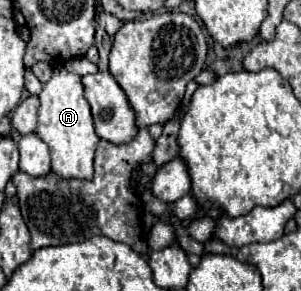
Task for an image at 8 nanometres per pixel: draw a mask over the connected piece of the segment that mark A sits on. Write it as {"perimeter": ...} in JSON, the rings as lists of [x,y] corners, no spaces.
{"perimeter":[[[64,68],[54,70],[52,78],[44,84],[40,92],[40,114],[38,114],[36,136],[48,144],[50,158],[52,158],[52,172],[58,178],[92,180],[92,174],[94,174],[92,162],[94,162],[94,152],[100,138],[94,132],[90,106],[88,106],[88,100],[84,98],[80,76]]]}

